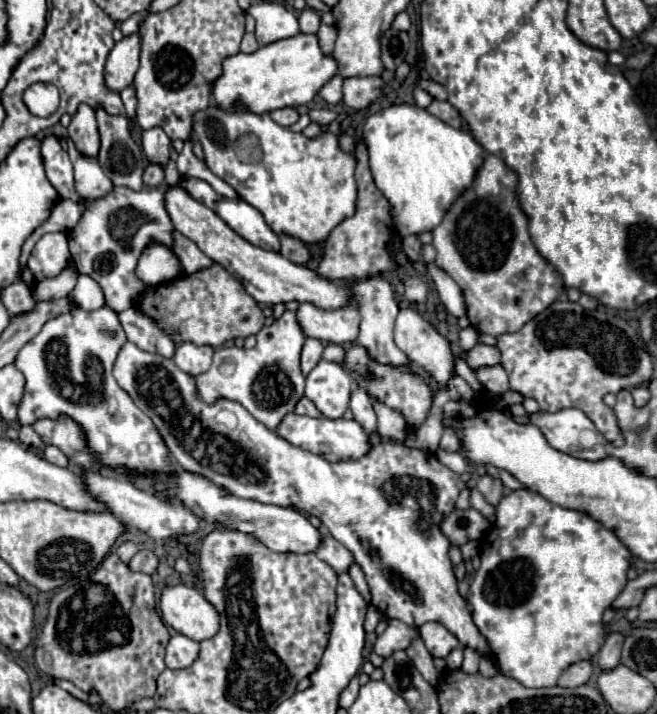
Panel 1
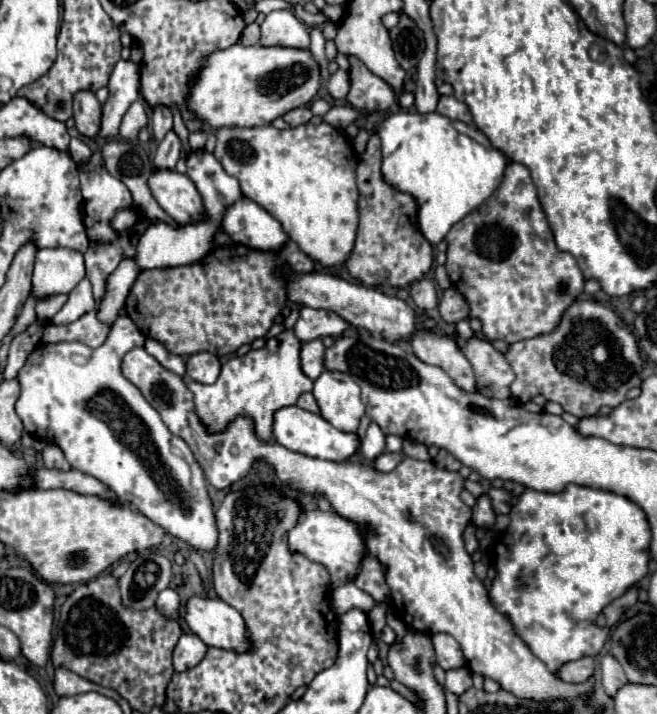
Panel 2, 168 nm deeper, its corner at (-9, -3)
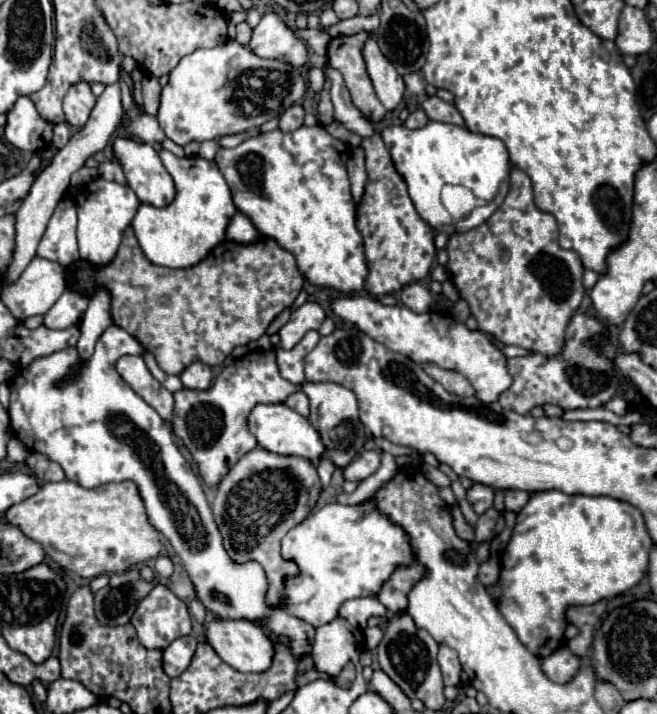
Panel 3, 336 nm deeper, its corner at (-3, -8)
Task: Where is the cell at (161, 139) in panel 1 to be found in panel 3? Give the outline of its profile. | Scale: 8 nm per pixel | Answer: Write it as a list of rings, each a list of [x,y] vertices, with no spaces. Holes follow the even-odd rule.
[[[153,75],[143,77],[143,107],[145,113],[151,117],[155,117],[159,111],[159,93],[161,93],[159,79]]]

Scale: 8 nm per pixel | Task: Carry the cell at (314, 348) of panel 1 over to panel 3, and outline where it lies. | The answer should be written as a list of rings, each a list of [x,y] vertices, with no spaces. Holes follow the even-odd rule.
[[[309,331],[303,337],[303,341],[299,345],[295,345],[291,351],[279,349],[277,351],[277,365],[279,365],[281,377],[285,377],[287,381],[291,381],[295,385],[305,383],[305,357],[317,343],[319,343],[319,333]]]

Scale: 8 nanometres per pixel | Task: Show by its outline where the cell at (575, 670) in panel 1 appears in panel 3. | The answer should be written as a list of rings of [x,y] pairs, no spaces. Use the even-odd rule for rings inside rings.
[[[567,647],[557,649],[553,655],[549,655],[549,657],[545,657],[541,661],[543,673],[551,681],[555,681],[555,683],[567,683],[567,681],[571,681],[571,677],[575,677],[575,673],[579,671],[579,665],[581,665],[579,657],[573,655]]]

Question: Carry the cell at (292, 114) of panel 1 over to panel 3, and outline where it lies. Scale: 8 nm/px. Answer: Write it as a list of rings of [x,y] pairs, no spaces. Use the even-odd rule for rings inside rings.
[[[301,105],[289,107],[279,119],[279,129],[281,131],[295,131],[295,129],[299,129],[303,125],[303,115],[305,115],[305,111],[303,111]]]

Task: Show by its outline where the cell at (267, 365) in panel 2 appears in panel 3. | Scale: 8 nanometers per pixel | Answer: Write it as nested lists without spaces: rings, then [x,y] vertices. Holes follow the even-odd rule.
[[[277,347],[267,351],[249,351],[241,357],[241,363],[223,367],[209,389],[181,389],[175,393],[173,433],[197,461],[205,483],[215,485],[245,453],[257,447],[255,435],[247,429],[251,409],[259,403],[285,403],[285,399],[299,389],[299,385],[293,385],[279,375]]]

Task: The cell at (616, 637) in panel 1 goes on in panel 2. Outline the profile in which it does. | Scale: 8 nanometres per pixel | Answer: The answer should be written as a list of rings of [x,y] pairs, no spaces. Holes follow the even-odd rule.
[[[605,654],[605,658],[601,660],[601,674],[603,674],[601,684],[607,692],[607,696],[611,696],[611,698],[617,694],[617,690],[621,686],[627,684],[627,676],[625,676],[621,664],[617,664],[617,660],[611,654]]]

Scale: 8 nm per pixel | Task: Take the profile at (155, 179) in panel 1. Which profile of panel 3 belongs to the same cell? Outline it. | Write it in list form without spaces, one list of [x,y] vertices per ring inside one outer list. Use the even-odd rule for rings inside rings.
[[[229,39],[213,49],[197,49],[179,61],[161,91],[157,121],[165,137],[183,147],[189,141],[219,139],[261,127],[265,121],[279,117],[291,105],[299,103],[305,91],[307,85],[297,67],[275,59],[261,59]]]

